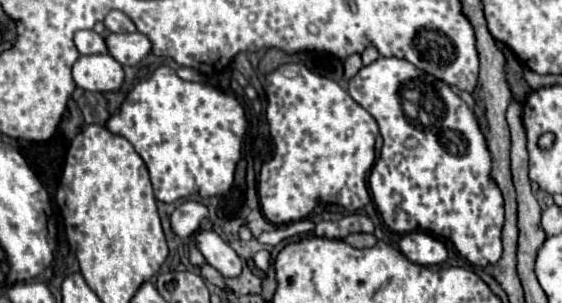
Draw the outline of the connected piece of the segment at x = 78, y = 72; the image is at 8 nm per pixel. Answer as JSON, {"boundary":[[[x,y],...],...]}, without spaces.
{"boundary":[[[110,54],[80,56],[72,76],[76,86],[90,92],[116,92],[124,84],[124,68]]]}

